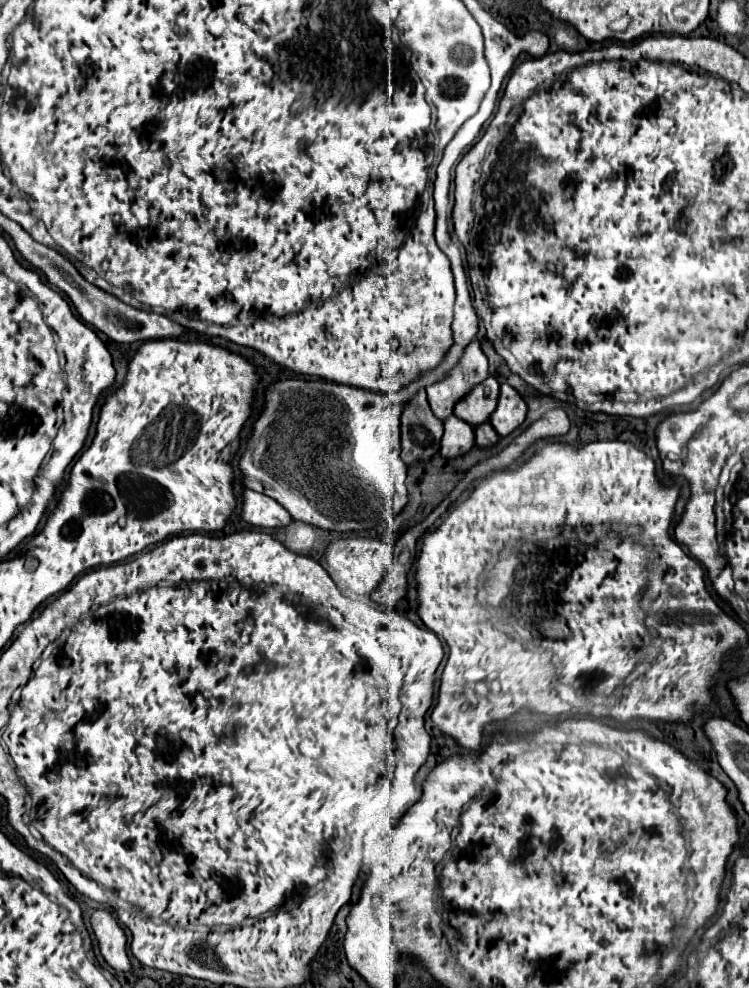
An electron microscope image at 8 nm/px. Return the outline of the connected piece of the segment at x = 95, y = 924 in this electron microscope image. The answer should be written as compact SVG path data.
M106 908L94 910L90 916L90 926L100 944L100 952L104 960L114 970L130 972L130 960L126 954L126 934L118 926L118 922L112 918L112 914Z

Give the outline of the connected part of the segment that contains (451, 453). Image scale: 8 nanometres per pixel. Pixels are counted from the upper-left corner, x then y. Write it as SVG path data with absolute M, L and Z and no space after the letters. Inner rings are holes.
M448 416L444 420L444 436L440 440L440 454L444 458L454 458L468 452L474 446L474 428L464 424L458 416Z

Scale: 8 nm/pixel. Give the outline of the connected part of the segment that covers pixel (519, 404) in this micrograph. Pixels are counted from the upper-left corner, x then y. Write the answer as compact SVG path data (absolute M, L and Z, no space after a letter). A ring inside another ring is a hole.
M500 386L500 396L496 404L496 412L490 416L490 424L496 428L500 436L508 436L514 428L518 428L526 418L526 404L520 394L510 386Z

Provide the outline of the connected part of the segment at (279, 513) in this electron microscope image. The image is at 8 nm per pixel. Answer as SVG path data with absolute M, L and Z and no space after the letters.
M248 488L242 490L240 518L250 526L258 526L258 528L286 526L292 520L290 514L276 500Z

